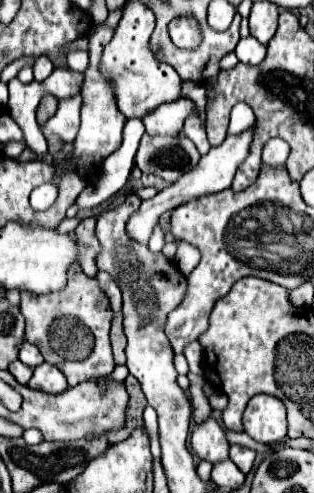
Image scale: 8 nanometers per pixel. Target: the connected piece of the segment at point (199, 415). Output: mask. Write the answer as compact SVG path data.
M188 372L188 378L190 378L190 388L188 388L188 392L190 392L190 402L192 402L192 408L194 408L192 416L194 416L194 422L200 424L202 420L206 420L206 416L212 412L212 408L210 408L206 396L204 396L204 392L202 392L204 378L202 378L202 376L196 376L196 374L192 374L192 372Z

